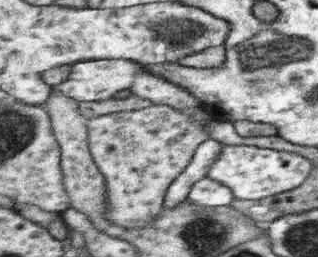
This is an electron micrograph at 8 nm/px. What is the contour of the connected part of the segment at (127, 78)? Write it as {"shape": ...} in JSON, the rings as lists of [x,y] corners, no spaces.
{"shape":[[[101,59],[72,65],[72,74],[69,79],[65,83],[53,87],[53,91],[59,91],[79,102],[101,101],[124,94],[134,94],[153,102],[154,105],[167,104],[178,110],[195,109],[202,106],[199,99],[195,99],[187,89],[175,84],[167,78],[143,69],[143,65],[138,62],[123,59]]]}

